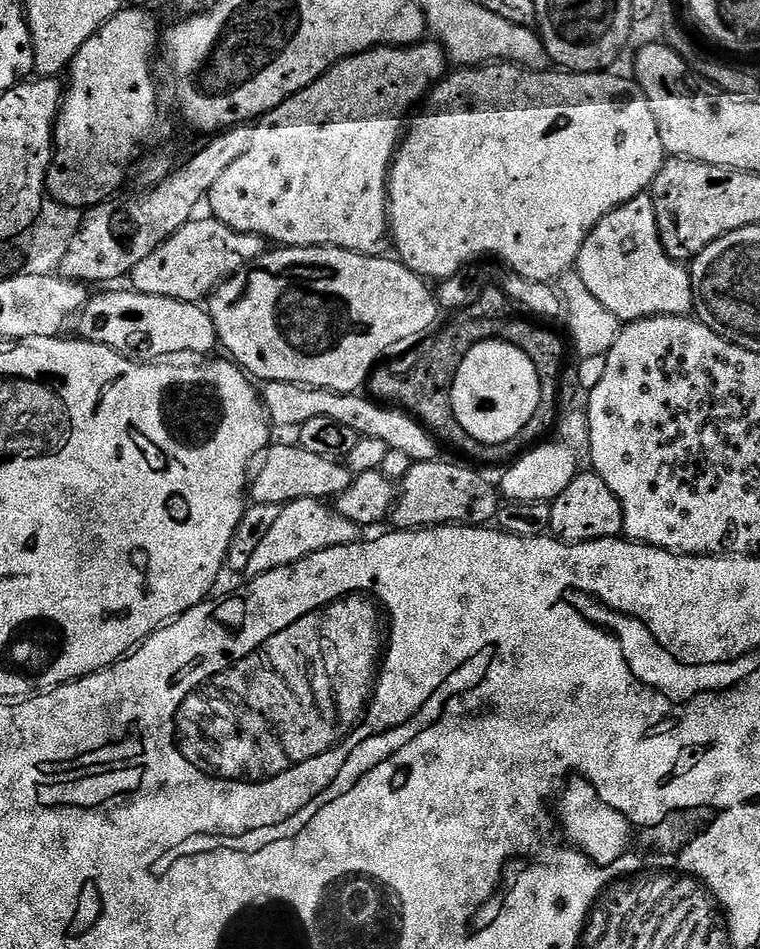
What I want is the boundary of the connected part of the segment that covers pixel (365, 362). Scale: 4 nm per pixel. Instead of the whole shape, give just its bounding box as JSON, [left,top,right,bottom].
[206,246,442,393]

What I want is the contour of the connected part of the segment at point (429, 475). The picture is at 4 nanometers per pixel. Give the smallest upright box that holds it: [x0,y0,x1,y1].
[390,458,502,530]

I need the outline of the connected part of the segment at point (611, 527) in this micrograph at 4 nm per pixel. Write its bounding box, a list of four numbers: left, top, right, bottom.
[551,470,624,545]

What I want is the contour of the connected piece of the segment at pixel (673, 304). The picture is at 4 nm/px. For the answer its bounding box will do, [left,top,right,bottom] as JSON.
[574,194,694,322]

